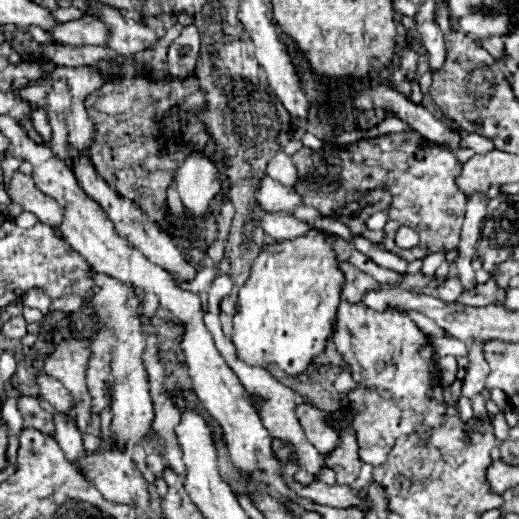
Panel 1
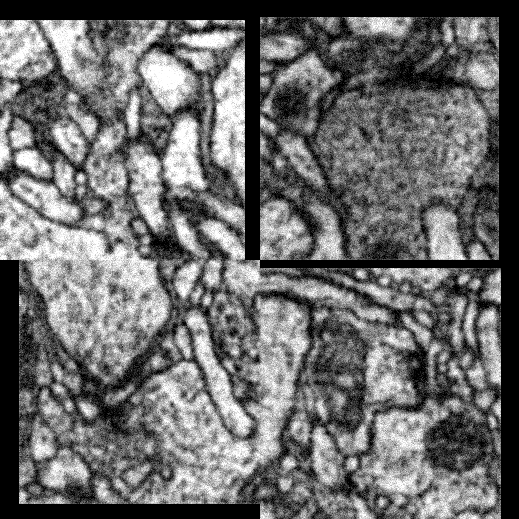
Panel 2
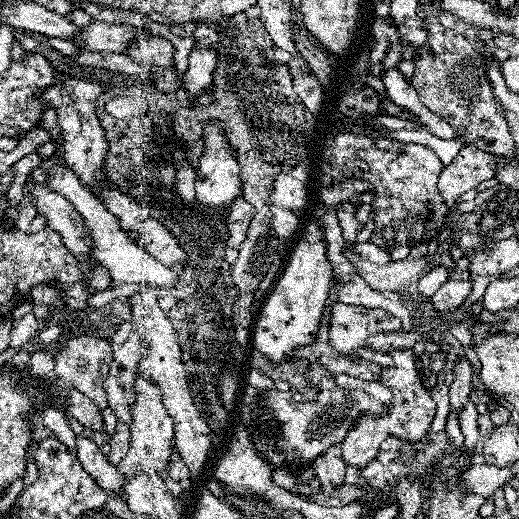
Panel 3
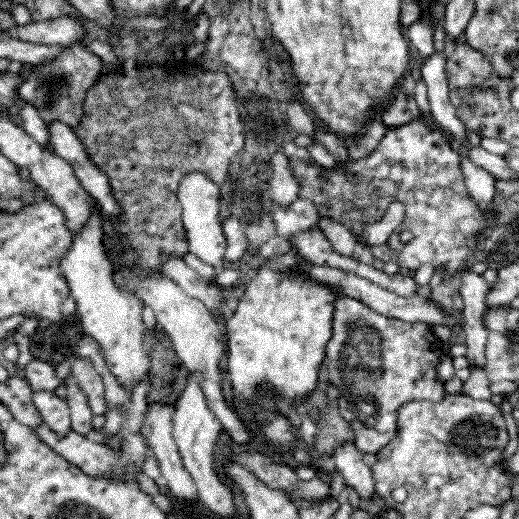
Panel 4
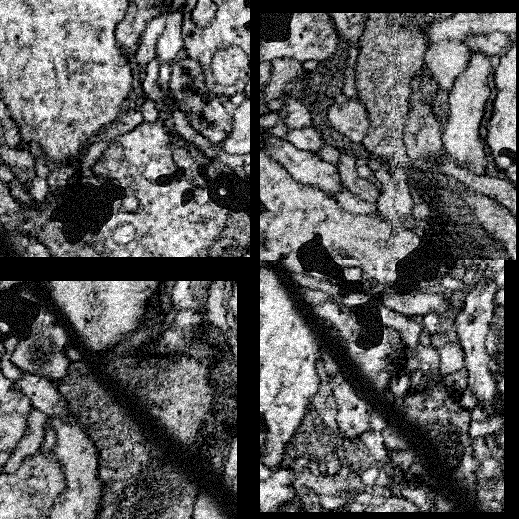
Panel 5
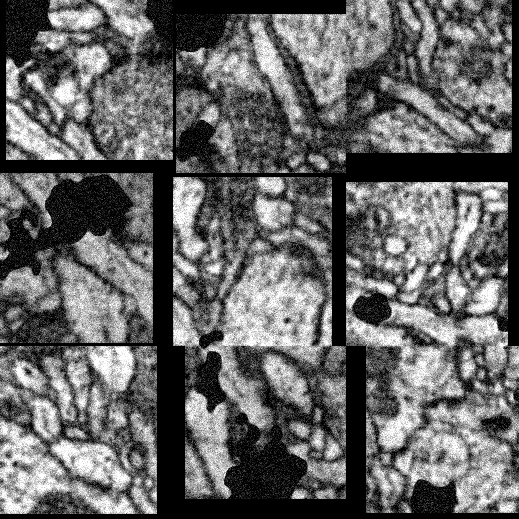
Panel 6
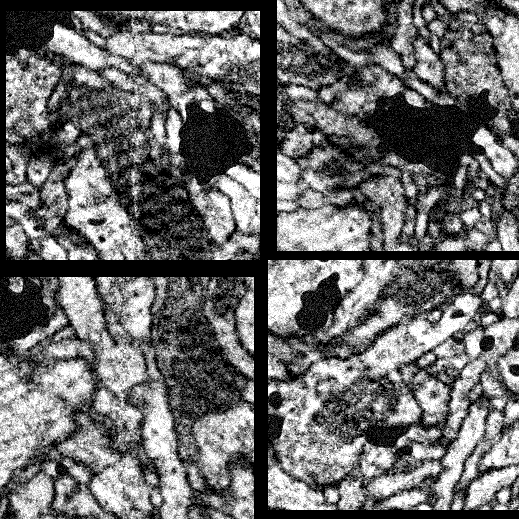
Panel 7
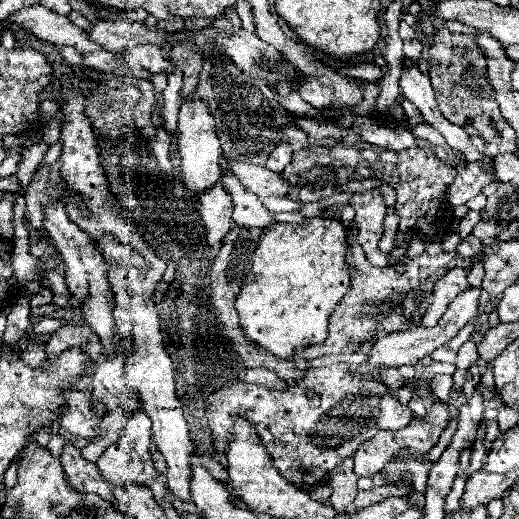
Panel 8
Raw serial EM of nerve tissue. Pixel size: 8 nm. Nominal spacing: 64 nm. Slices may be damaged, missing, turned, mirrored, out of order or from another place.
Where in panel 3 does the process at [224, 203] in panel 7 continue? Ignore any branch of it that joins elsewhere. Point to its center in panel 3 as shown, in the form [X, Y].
[239, 220]

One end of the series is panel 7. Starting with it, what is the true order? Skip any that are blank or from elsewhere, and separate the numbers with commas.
7, 8, 3, 1, 6, 4, 2, 5

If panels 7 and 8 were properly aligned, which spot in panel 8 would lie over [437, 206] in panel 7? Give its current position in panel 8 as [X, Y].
[420, 215]

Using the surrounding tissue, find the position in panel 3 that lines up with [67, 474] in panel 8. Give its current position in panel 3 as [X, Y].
[86, 480]

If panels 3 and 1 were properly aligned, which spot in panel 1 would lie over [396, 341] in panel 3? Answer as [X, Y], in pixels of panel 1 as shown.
[410, 345]

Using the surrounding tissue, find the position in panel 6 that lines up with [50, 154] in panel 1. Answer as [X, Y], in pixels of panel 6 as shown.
[56, 141]

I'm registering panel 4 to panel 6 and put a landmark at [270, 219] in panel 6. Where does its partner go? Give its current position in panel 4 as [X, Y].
[284, 215]

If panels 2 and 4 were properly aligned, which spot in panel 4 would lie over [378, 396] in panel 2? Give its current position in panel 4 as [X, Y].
[397, 388]

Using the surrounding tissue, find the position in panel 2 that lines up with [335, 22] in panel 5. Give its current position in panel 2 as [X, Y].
[51, 40]

